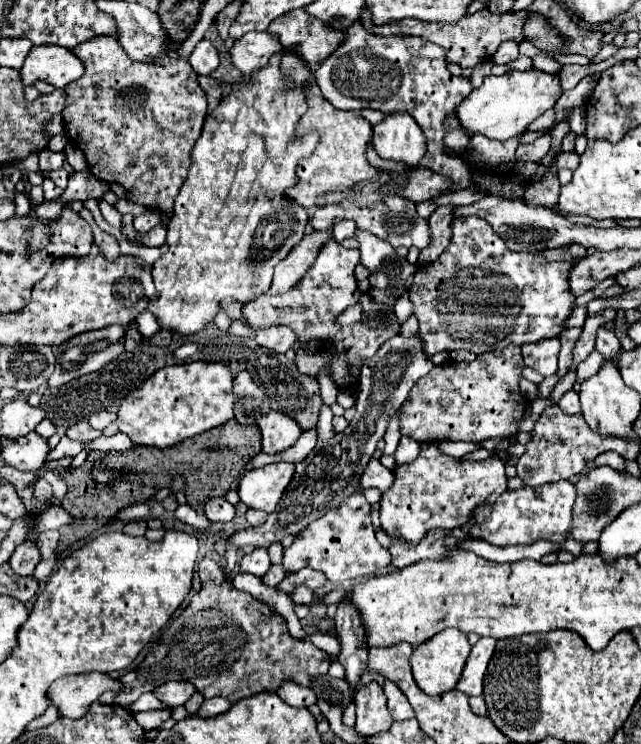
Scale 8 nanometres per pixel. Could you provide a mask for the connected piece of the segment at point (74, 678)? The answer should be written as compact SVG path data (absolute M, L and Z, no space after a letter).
M65 675L57 679L49 687L49 697L53 705L59 709L61 717L69 719L81 719L89 705L97 701L97 697L105 691L121 691L119 679L113 679L111 675Z

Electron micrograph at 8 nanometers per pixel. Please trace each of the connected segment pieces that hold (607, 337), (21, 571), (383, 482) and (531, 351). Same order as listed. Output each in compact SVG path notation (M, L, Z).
M605 325L599 327L597 331L597 343L595 343L595 349L601 353L601 355L607 355L607 357L613 357L613 355L619 355L623 349L615 337L615 333L611 331L605 331Z
M23 541L21 545L17 545L17 549L13 551L11 559L9 559L9 565L11 569L17 573L17 575L33 575L37 563L39 563L41 555L39 555L39 549L35 543L29 543L29 541Z
M369 459L365 471L359 477L359 485L363 489L377 487L377 489L385 491L385 489L391 487L391 483L393 483L393 473L387 467L383 467L379 459Z
M541 339L537 343L523 345L525 365L533 371L549 377L557 373L557 355L559 355L559 339Z

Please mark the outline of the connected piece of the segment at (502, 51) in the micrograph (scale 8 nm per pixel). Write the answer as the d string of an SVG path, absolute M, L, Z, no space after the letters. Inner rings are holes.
M505 41L501 43L501 47L498 48L495 55L493 55L493 61L497 64L507 64L511 61L515 61L519 55L519 44L515 41Z

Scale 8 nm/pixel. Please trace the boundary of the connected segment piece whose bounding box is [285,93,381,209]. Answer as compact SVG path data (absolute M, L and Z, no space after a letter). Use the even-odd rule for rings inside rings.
M305 93L307 99L307 113L299 119L297 131L307 131L307 133L317 133L319 143L315 151L301 159L297 167L297 181L289 191L285 191L285 199L289 203L297 203L305 209L313 209L317 205L327 205L327 203L339 203L343 199L341 193L337 193L341 187L349 187L359 181L367 181L373 175L381 173L379 169L373 169L367 159L365 159L365 145L371 141L373 127L367 119L363 119L359 113L353 111L341 111L335 109L325 97L315 95L315 93Z

